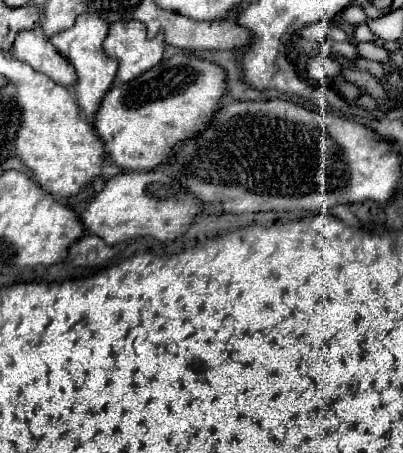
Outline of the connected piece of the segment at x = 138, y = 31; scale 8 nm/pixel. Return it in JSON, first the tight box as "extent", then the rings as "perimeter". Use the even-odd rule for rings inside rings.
{"extent":[104,20,166,84],"perimeter":[[[120,20],[110,24],[104,50],[108,56],[120,62],[116,84],[124,84],[154,68],[164,56],[166,42],[162,32],[158,32],[154,38],[148,38],[144,24],[136,20]]]}

